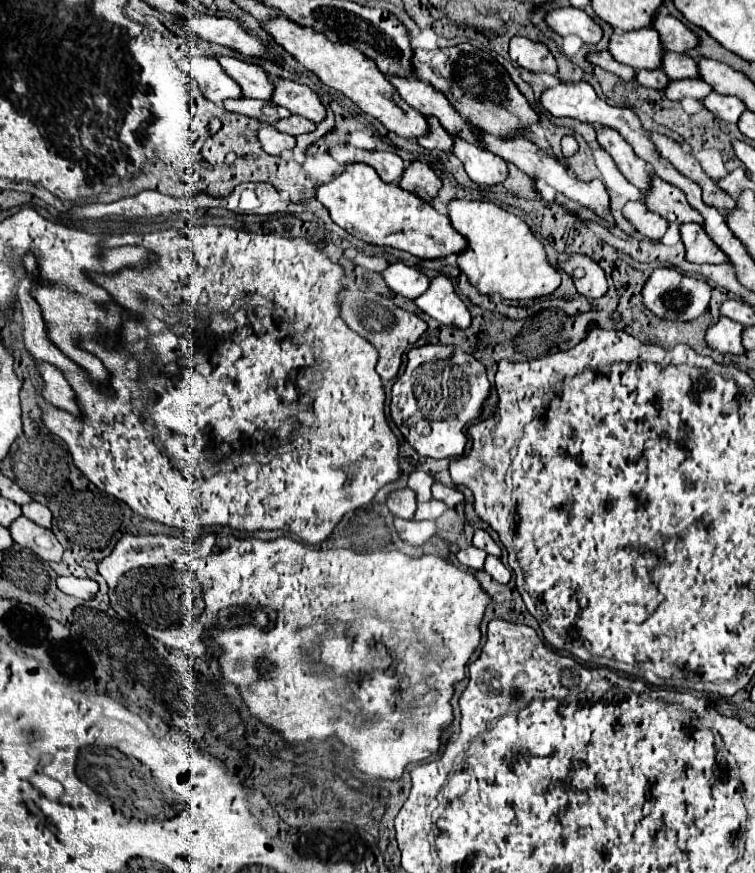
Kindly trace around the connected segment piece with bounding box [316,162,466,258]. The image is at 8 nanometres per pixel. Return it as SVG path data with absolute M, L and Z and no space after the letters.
M346 164L342 174L316 186L316 200L326 206L340 228L368 244L392 246L418 258L442 258L466 248L466 240L450 226L448 216L436 212L422 198L400 190L398 184L386 184L368 164Z

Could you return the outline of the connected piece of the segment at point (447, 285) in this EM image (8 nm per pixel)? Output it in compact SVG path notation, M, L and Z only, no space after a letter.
M434 276L428 290L414 302L424 314L436 318L444 326L456 326L462 330L470 326L470 312L456 296L454 286L446 276Z

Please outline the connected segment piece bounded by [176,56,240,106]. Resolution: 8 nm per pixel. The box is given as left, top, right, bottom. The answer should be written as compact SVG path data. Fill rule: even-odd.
M190 56L178 60L176 66L192 76L198 82L200 92L214 104L222 106L222 100L226 98L240 98L240 86L232 78L228 78L228 74L218 66L216 58Z

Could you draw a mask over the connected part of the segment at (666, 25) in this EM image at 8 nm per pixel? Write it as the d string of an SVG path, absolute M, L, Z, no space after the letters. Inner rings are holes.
M660 12L654 18L654 24L660 38L662 38L662 46L670 52L680 52L684 54L686 50L692 50L698 46L698 36L678 18L670 16L668 12Z

